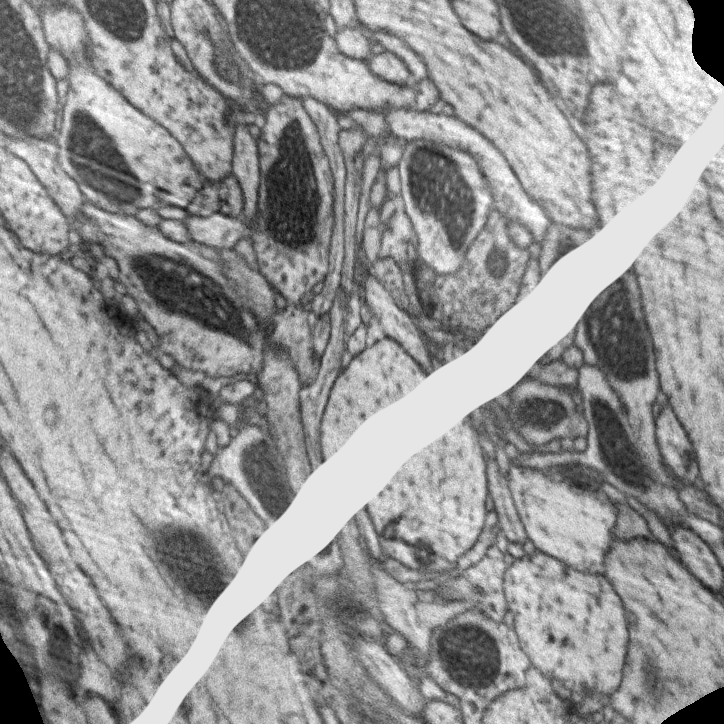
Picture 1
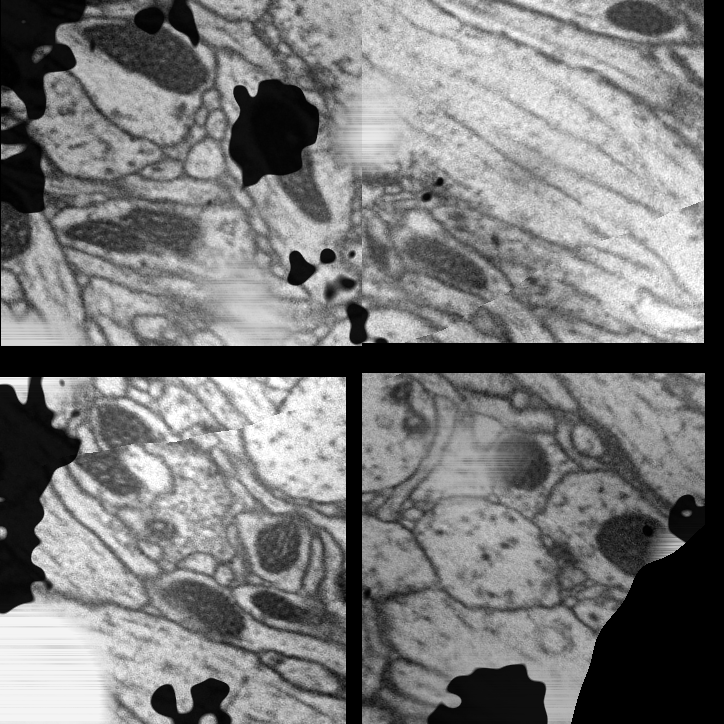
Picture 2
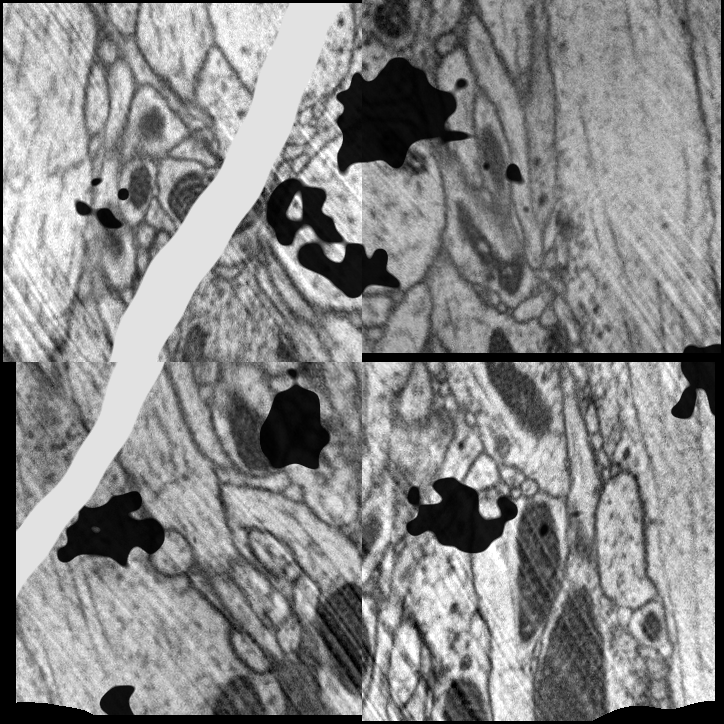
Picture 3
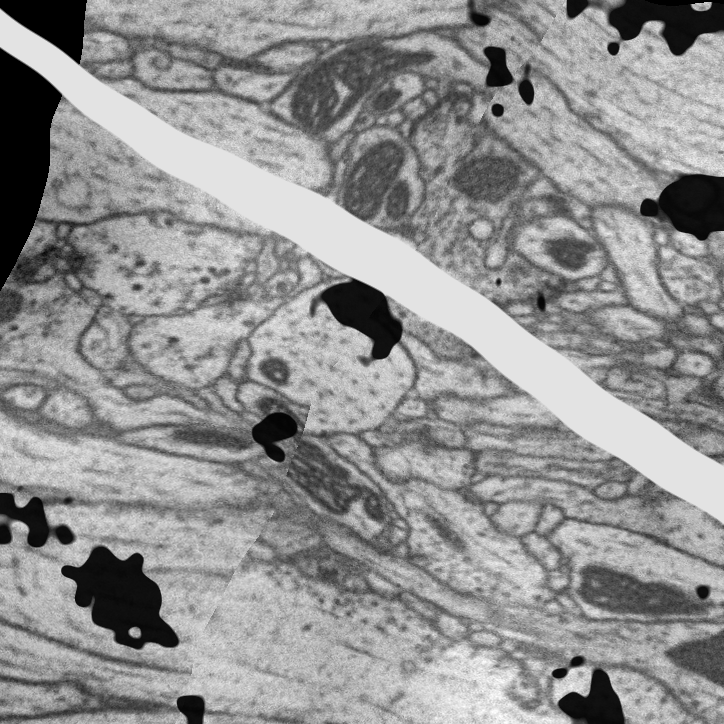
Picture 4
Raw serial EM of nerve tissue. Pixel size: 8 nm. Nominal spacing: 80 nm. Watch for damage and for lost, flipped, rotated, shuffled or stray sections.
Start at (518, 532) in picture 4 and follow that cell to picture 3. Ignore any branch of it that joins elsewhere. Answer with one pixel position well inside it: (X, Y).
(463, 449)

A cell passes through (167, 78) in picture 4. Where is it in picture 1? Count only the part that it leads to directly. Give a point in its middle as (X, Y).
(696, 554)

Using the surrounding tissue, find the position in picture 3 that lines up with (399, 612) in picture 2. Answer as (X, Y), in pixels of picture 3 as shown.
(176, 59)

